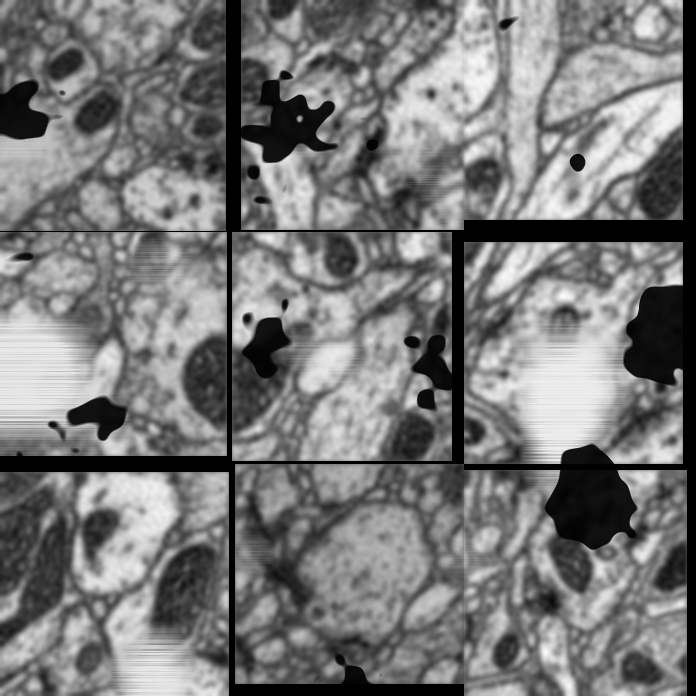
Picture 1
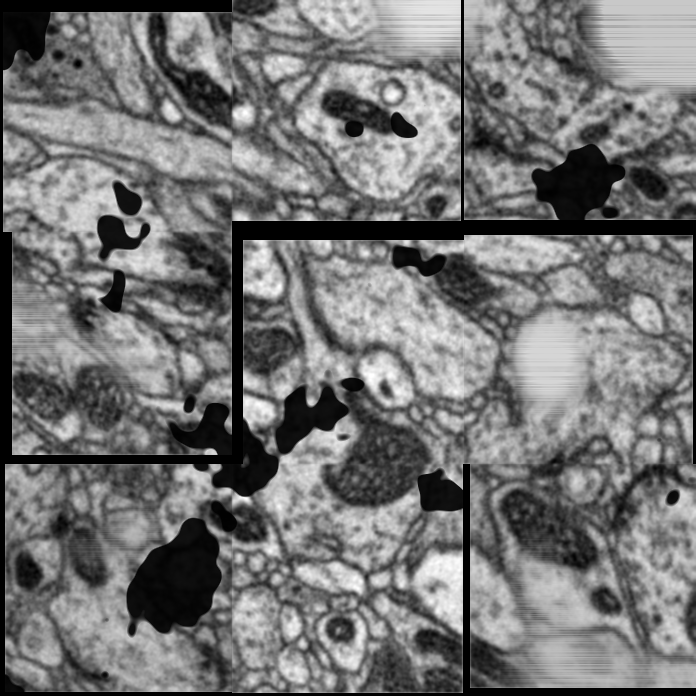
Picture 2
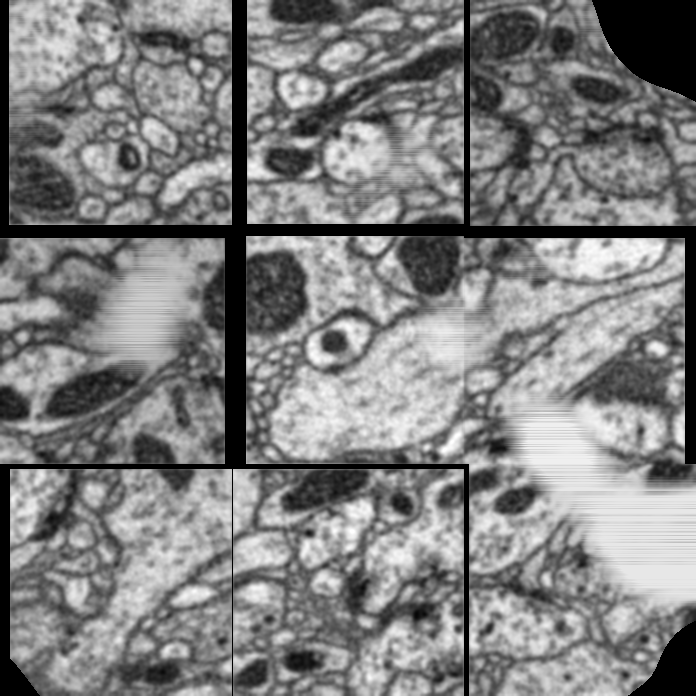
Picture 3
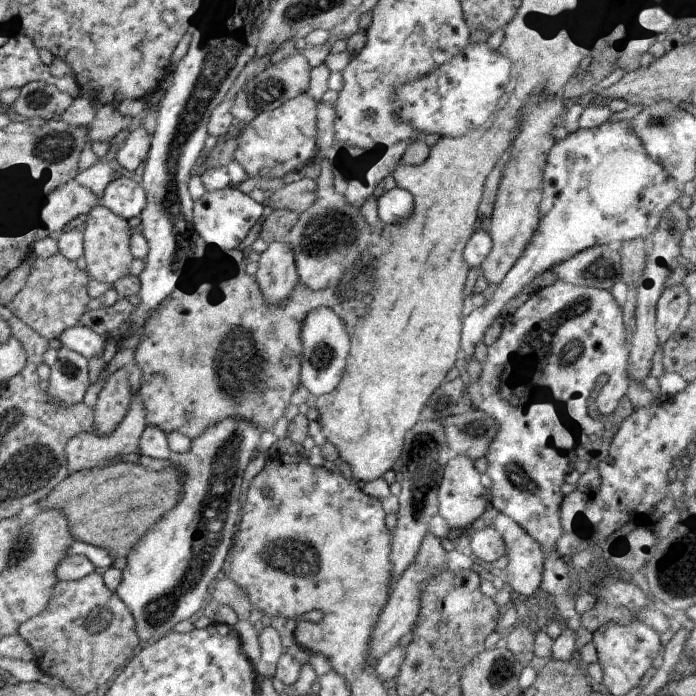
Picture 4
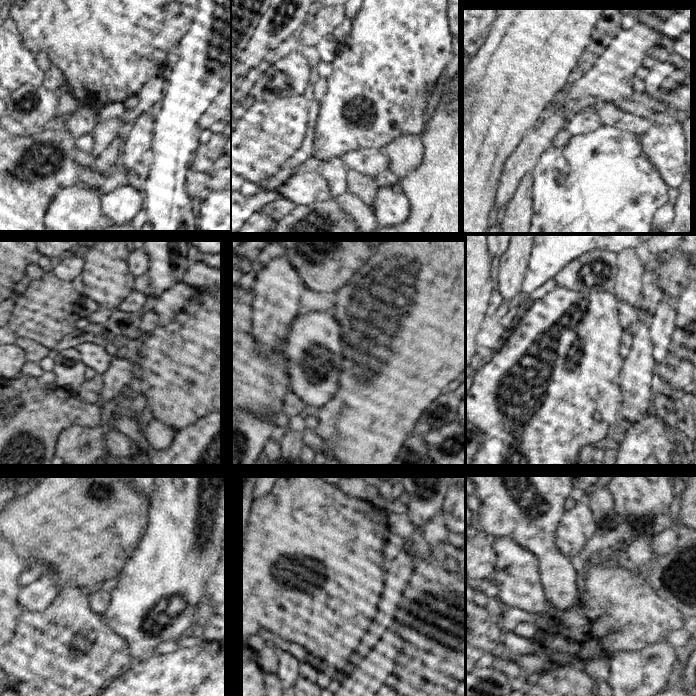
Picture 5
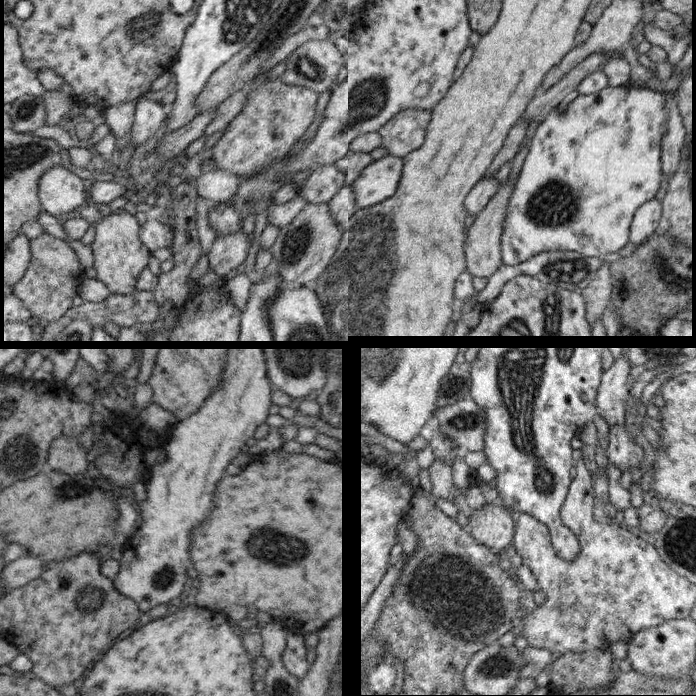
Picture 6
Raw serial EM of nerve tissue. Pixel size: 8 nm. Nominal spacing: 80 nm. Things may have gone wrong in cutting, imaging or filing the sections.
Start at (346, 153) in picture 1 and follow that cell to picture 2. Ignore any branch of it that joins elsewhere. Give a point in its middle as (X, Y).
(216, 354)

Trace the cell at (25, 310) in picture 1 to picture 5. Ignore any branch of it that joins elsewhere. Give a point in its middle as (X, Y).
(3, 362)

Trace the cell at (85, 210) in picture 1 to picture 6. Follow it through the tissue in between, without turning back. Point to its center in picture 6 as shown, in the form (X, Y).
(117, 254)

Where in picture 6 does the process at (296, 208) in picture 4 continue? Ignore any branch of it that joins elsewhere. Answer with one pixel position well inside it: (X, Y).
(322, 185)

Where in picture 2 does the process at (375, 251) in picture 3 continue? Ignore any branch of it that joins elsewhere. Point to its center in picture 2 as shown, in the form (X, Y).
(248, 413)

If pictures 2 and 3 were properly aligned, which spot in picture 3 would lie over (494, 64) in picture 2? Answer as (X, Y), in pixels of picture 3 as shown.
(490, 614)

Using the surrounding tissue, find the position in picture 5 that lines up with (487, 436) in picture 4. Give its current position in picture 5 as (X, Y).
(488, 440)

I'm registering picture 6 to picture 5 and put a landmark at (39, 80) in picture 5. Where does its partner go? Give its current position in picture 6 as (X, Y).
(39, 86)

